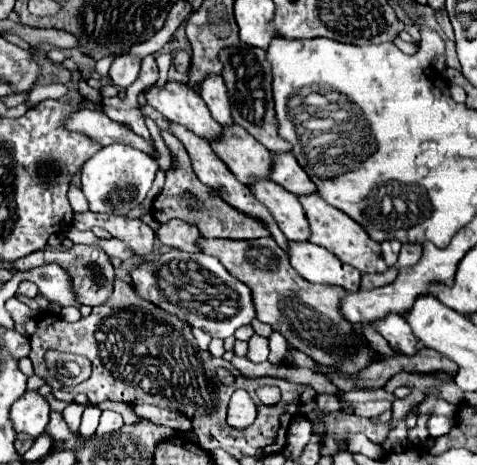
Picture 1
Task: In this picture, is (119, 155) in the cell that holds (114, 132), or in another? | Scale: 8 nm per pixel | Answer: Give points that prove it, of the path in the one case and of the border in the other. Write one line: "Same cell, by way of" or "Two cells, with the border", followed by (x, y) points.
Two cells, with the border (100, 147), (110, 146), (111, 144), (132, 146), (156, 159)

